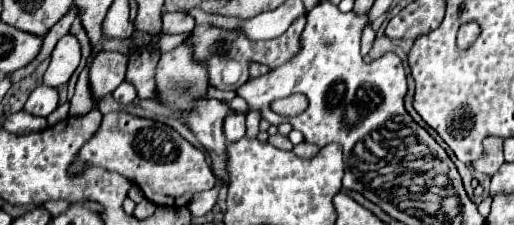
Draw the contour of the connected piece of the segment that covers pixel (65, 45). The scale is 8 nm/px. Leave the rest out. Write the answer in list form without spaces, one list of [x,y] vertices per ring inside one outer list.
[[[66,34],[58,40],[52,56],[50,56],[50,66],[44,74],[44,84],[46,86],[62,86],[64,82],[70,80],[74,70],[78,68],[80,62],[80,42],[74,34]]]

